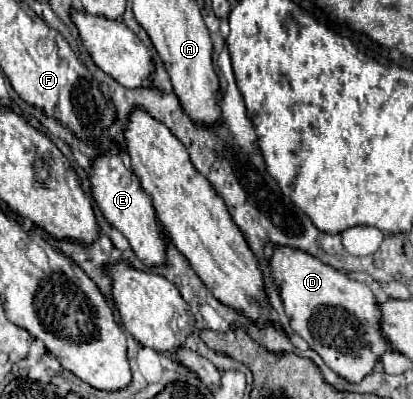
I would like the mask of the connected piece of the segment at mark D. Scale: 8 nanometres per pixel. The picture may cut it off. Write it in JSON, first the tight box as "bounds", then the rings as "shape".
{"bounds":[269,245,387,383],"shape":[[[275,245],[269,265],[273,283],[281,285],[281,299],[287,317],[291,317],[293,331],[347,381],[359,383],[371,373],[375,361],[387,349],[387,341],[379,329],[381,311],[371,289],[325,265],[317,257],[287,245]]]}

